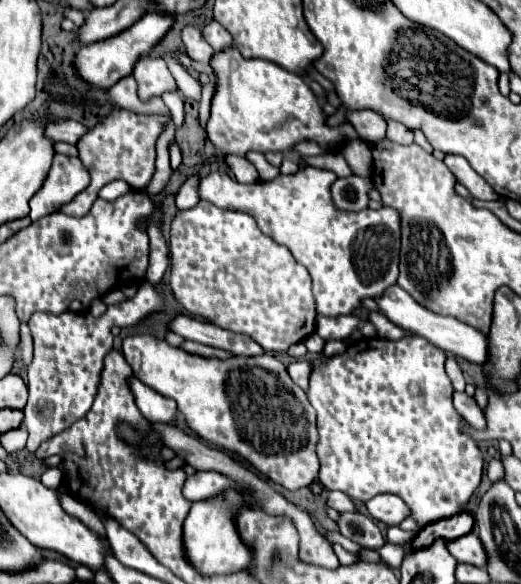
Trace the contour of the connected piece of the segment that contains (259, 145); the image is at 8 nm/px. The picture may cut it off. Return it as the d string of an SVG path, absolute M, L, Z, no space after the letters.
M237 48L217 52L211 60L217 74L217 92L211 104L211 122L207 122L209 140L221 150L223 156L245 156L251 150L257 152L291 152L293 146L305 140L317 142L321 148L345 144L349 140L361 140L351 124L329 126L327 116L301 76L287 72L275 62L259 58L243 58Z

